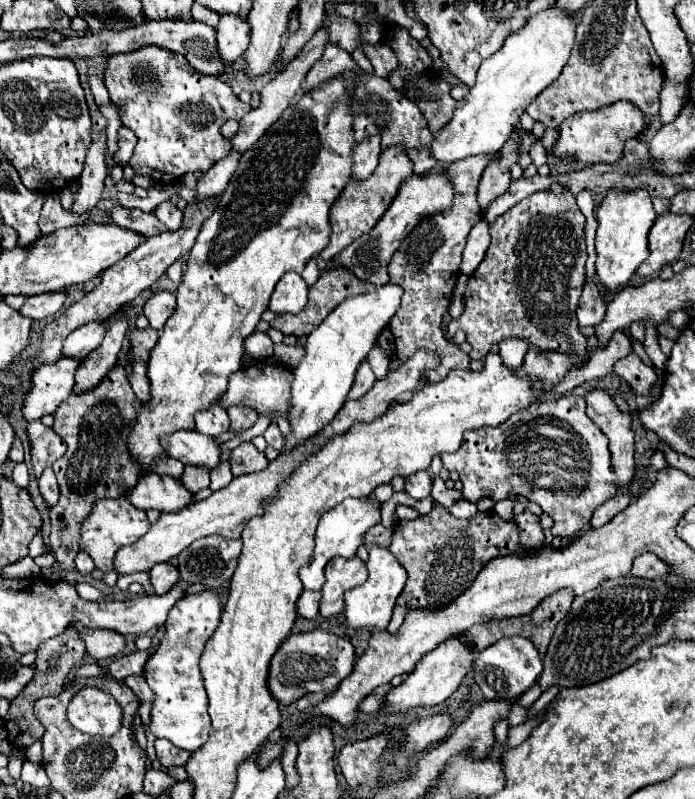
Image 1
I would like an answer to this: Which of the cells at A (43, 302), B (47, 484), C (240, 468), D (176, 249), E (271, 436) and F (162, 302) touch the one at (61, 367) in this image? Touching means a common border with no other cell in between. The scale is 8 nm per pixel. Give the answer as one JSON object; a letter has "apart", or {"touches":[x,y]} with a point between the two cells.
{"A":"apart","B":"apart","C":"apart","D":{"touches":[50,362]},"E":"apart","F":"apart"}

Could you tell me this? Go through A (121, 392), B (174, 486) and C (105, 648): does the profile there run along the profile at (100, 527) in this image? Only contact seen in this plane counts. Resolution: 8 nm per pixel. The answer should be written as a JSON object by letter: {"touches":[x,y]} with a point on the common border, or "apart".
{"A":{"touches":[90,512]},"B":{"touches":[133,504]},"C":"apart"}

